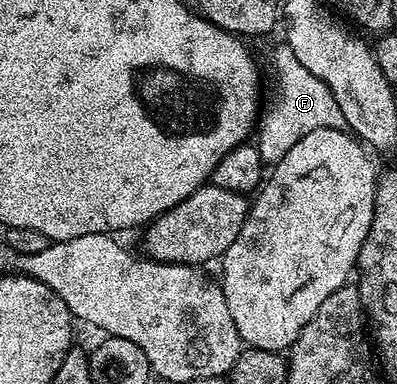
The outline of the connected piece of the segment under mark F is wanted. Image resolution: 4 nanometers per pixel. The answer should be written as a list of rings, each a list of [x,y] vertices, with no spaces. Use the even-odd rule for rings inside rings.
[[[286,42],[280,43],[274,54],[274,70],[276,72],[276,94],[267,112],[261,117],[256,145],[265,163],[275,164],[280,162],[286,152],[294,148],[303,136],[318,128],[334,128],[341,130],[346,128],[345,117],[334,100],[330,88],[324,81],[319,80],[312,72],[307,71],[298,61],[298,56]]]

